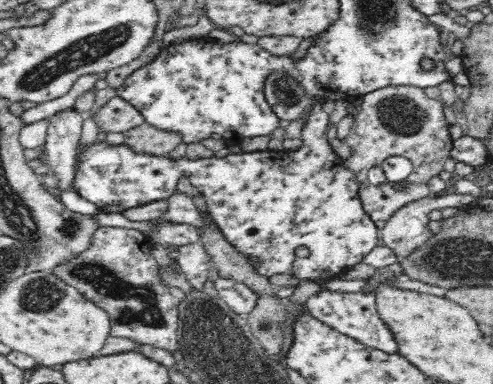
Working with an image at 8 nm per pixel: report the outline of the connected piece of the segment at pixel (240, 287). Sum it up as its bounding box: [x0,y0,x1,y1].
[215,277,257,317]

